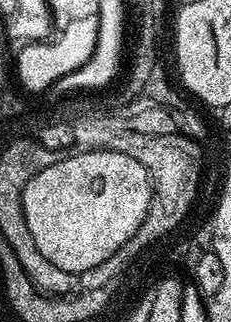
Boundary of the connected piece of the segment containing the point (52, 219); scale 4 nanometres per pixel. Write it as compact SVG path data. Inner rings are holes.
M116 150L72 152L67 160L41 168L23 189L23 215L37 252L65 272L78 276L127 243L141 228L151 199L151 177L142 164ZM67 174L81 174L87 186L87 202L73 202L67 196Z

